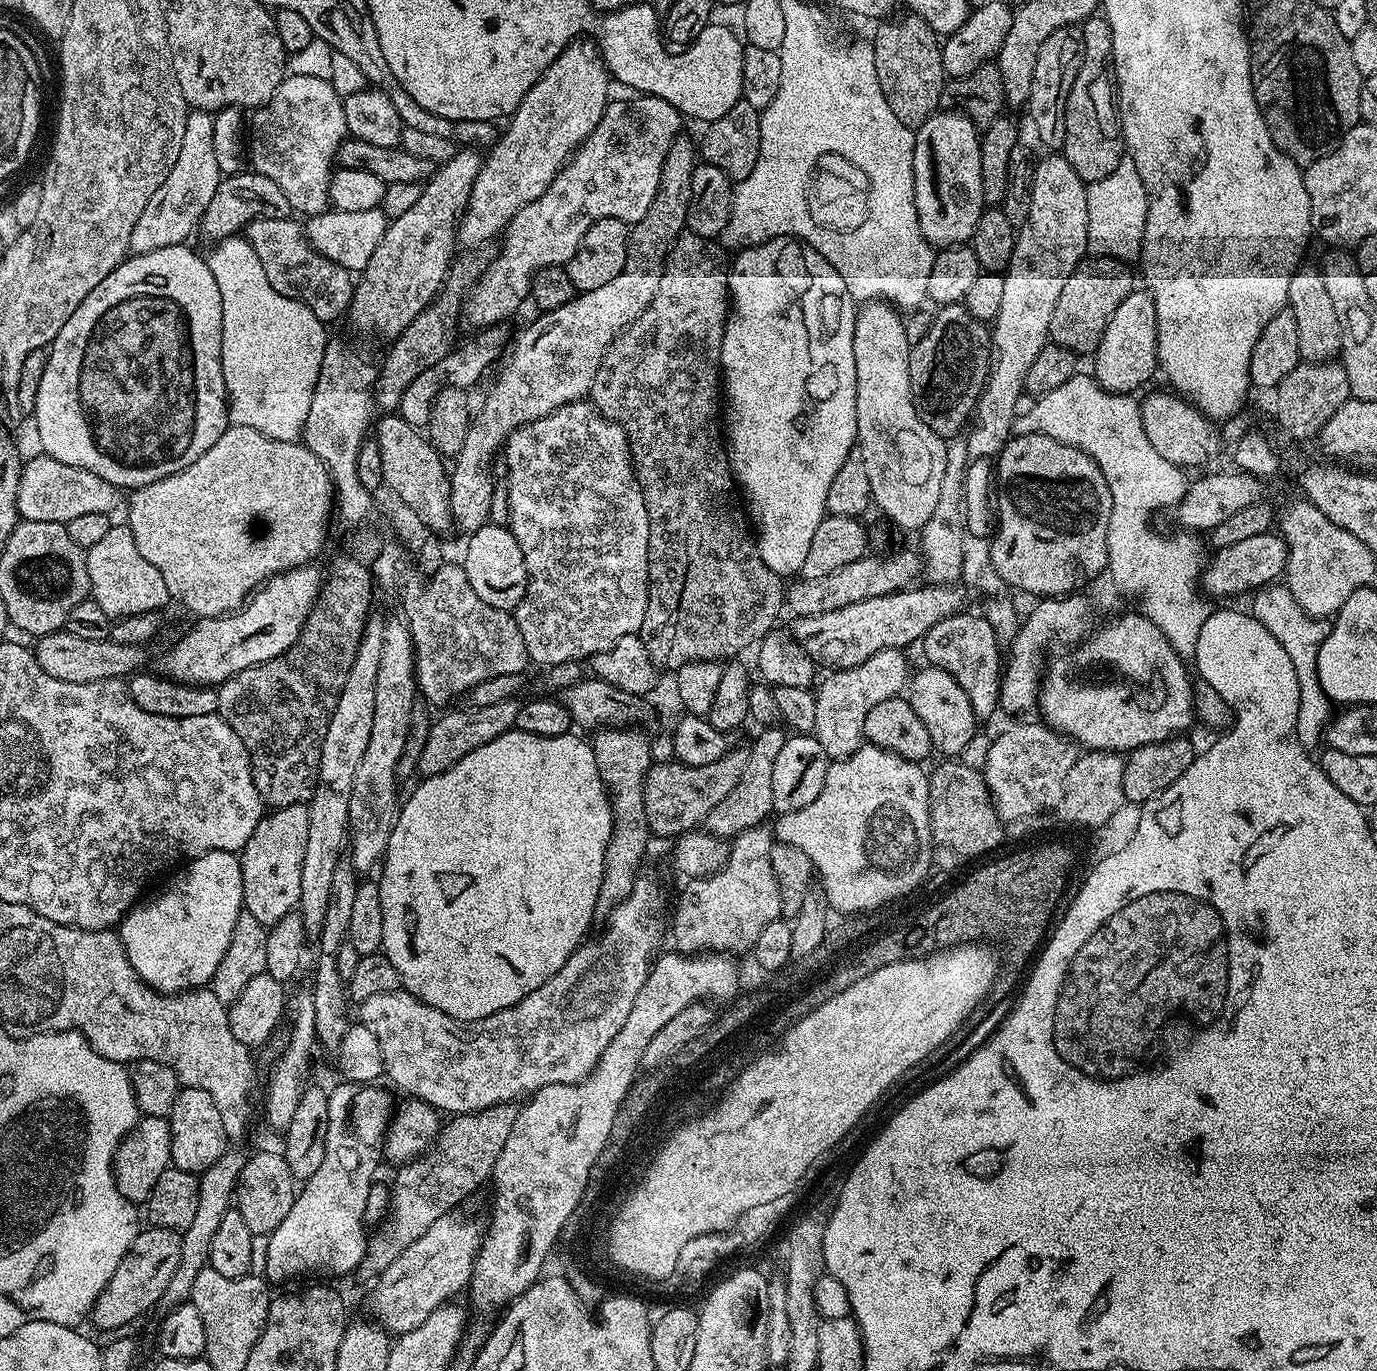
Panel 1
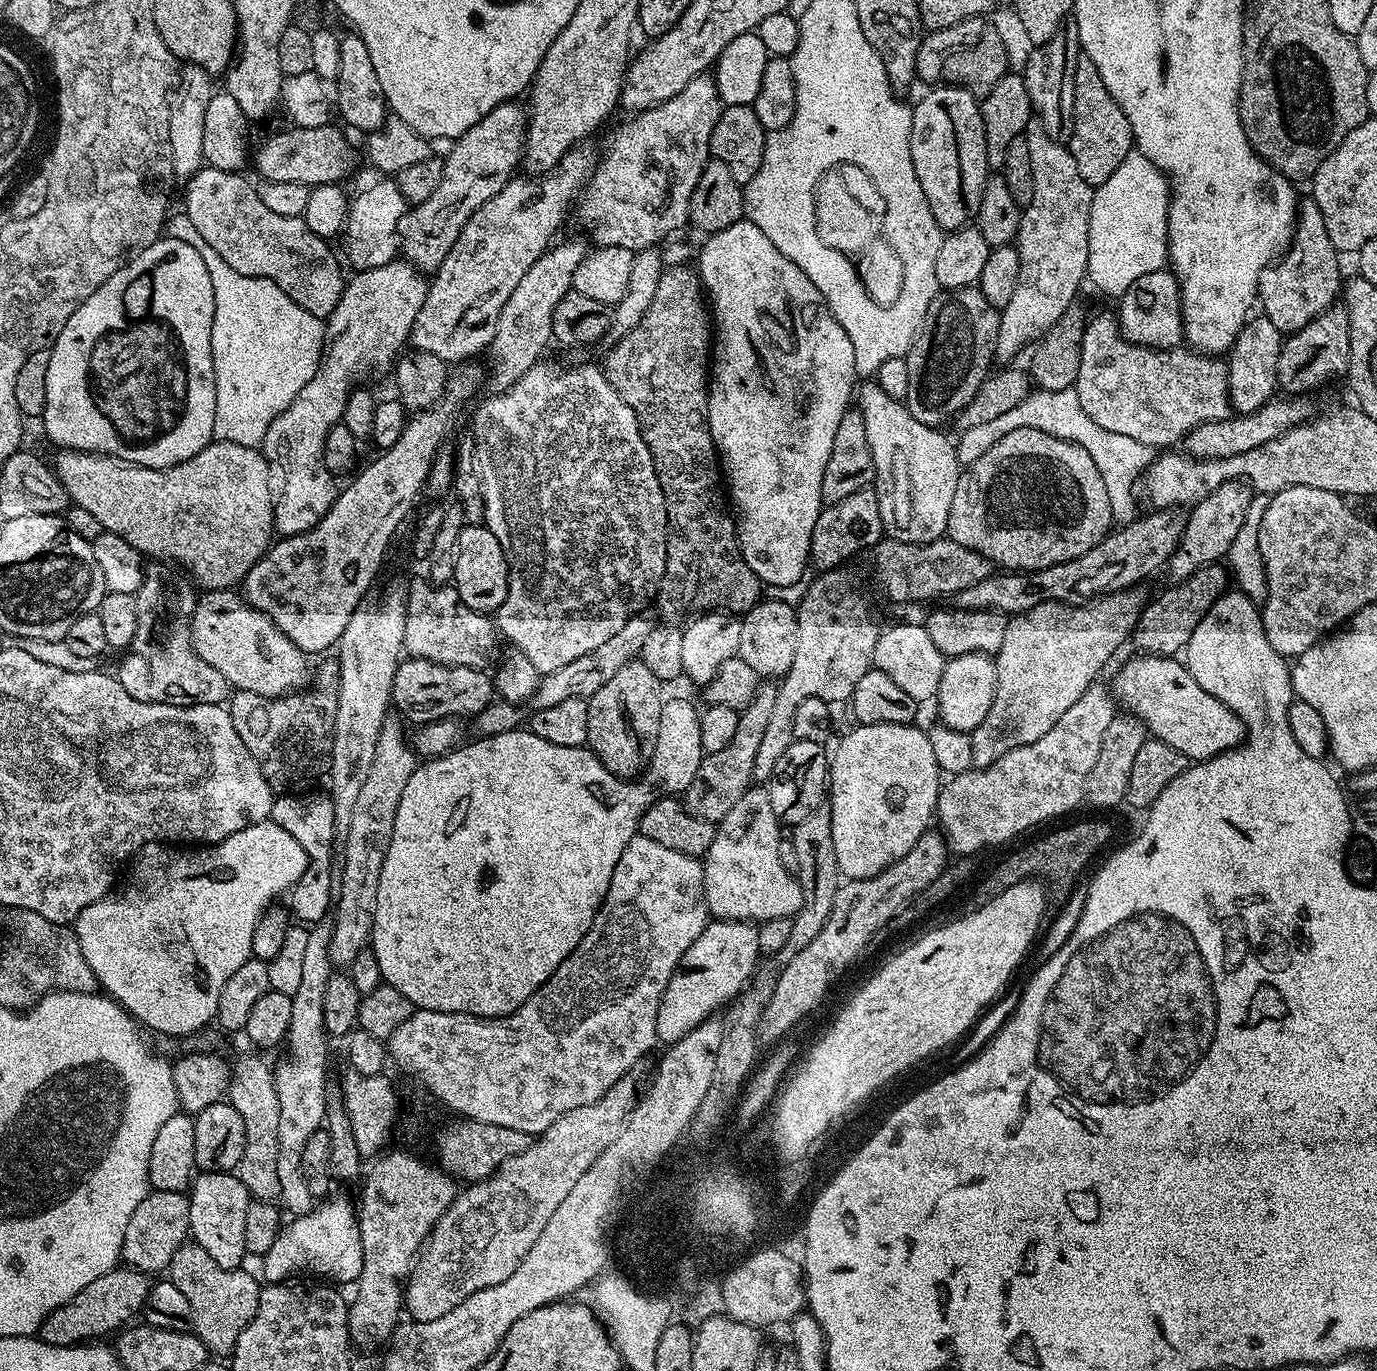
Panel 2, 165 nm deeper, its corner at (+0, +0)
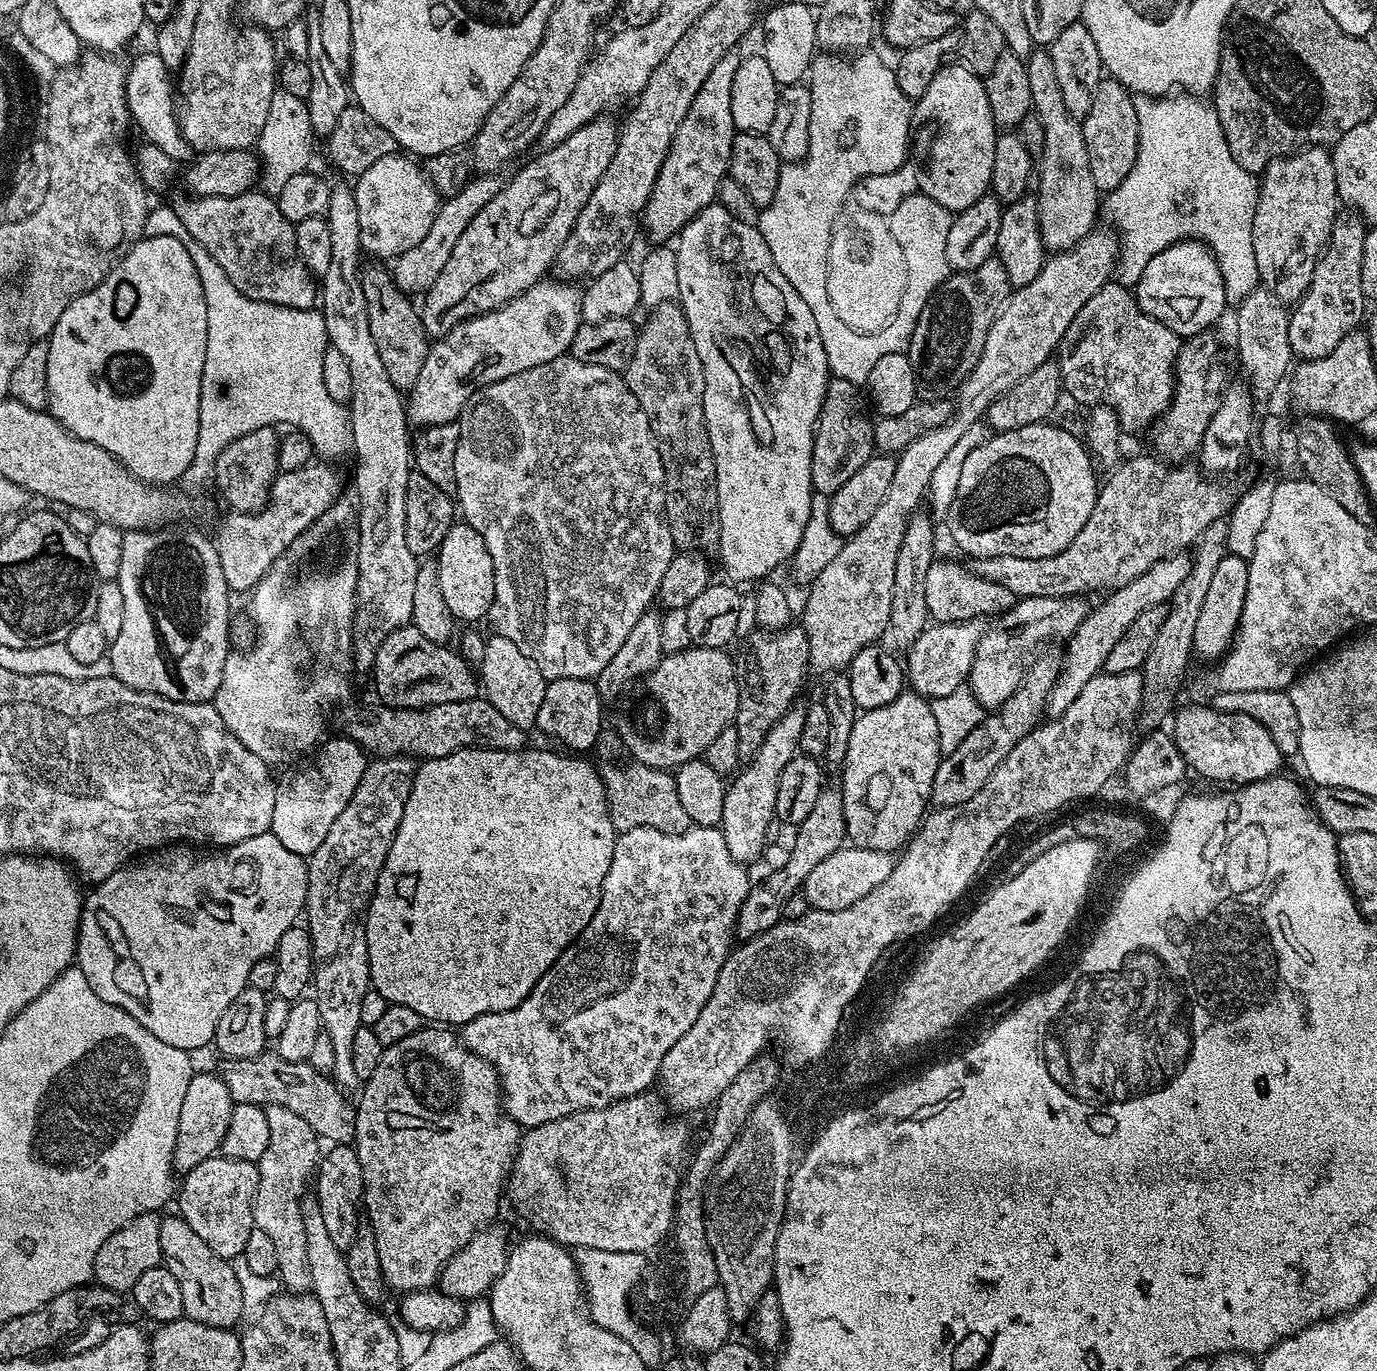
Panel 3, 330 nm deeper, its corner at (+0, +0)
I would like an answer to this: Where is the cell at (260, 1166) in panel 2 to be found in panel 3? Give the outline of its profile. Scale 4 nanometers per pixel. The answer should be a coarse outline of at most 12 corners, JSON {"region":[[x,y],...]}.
{"region":[[264,1108],[270,1143],[252,1222],[289,1292],[311,1289],[301,1200],[322,1144],[306,1118]]}

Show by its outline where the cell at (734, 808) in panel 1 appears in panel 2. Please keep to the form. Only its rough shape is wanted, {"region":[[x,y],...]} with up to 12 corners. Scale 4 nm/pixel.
{"region":[[852,572],[796,608],[798,646],[758,745],[767,782],[806,698],[851,701],[882,628]]}

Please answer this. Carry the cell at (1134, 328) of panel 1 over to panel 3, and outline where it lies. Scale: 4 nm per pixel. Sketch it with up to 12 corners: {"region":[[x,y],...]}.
{"region":[[1198,240],[1154,254],[1134,286],[1143,312],[1182,338],[1228,304]]}

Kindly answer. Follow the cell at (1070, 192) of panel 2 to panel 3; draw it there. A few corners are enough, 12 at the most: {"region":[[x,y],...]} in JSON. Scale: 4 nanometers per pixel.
{"region":[[1047,50],[1026,60],[1042,122],[1038,226],[1049,253],[1097,227],[1102,193]]}

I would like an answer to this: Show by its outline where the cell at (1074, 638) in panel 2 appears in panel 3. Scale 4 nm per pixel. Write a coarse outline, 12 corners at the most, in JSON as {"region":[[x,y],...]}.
{"region":[[1058,654],[941,759],[935,807],[968,802],[1041,723]]}

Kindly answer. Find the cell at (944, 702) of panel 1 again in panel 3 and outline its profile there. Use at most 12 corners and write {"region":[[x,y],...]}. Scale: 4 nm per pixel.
{"region":[[1079,595],[1017,599],[978,642],[966,681],[984,709],[1019,688],[1024,659],[1075,634]]}

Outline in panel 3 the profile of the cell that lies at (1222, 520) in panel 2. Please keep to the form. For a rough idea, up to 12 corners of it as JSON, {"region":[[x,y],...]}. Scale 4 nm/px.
{"region":[[1188,554],[1162,558],[1111,589],[1067,637],[1049,717],[1082,694],[1130,622],[1167,605]]}

